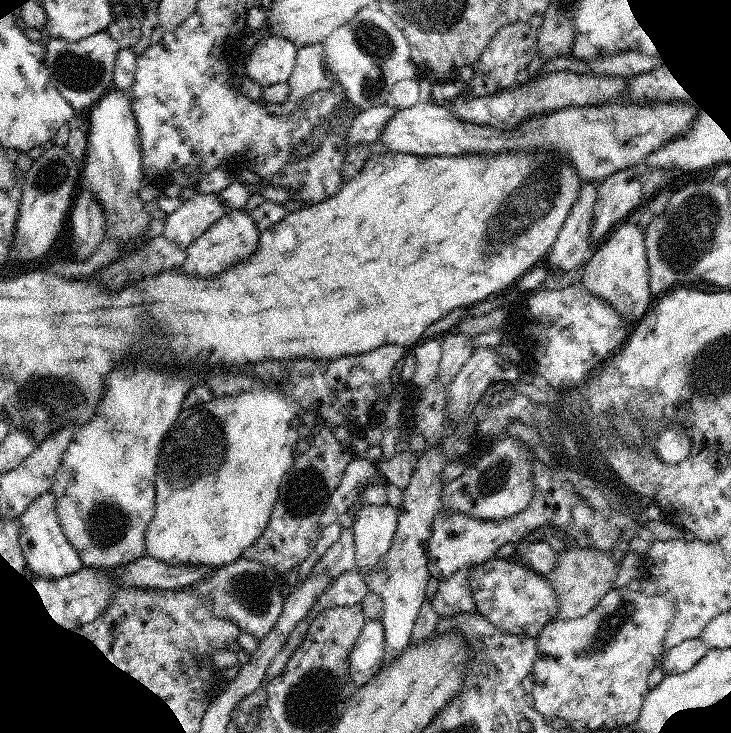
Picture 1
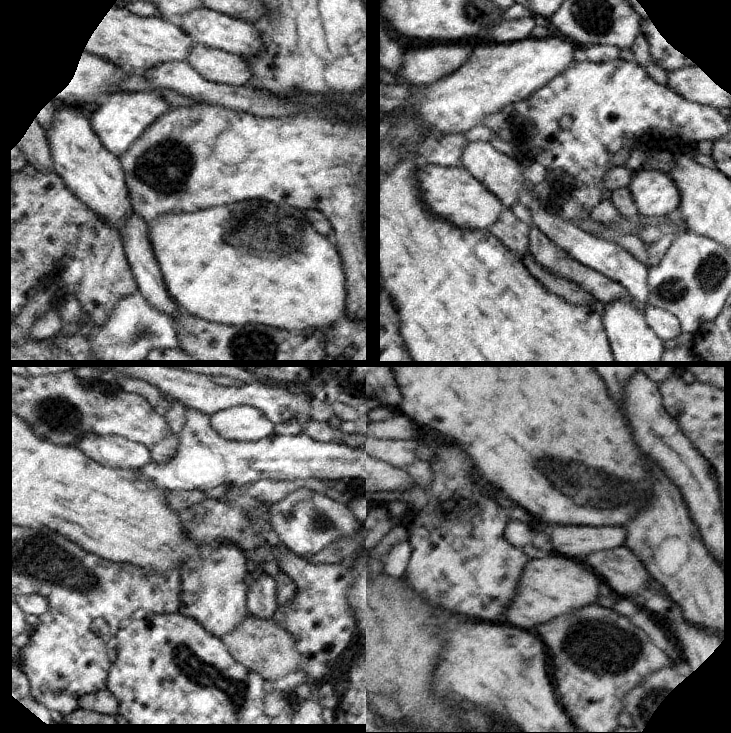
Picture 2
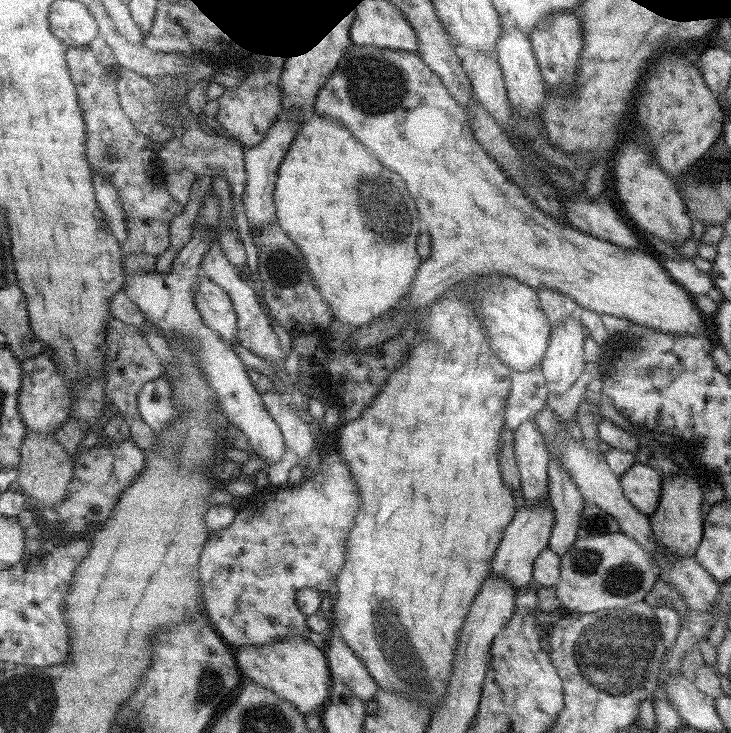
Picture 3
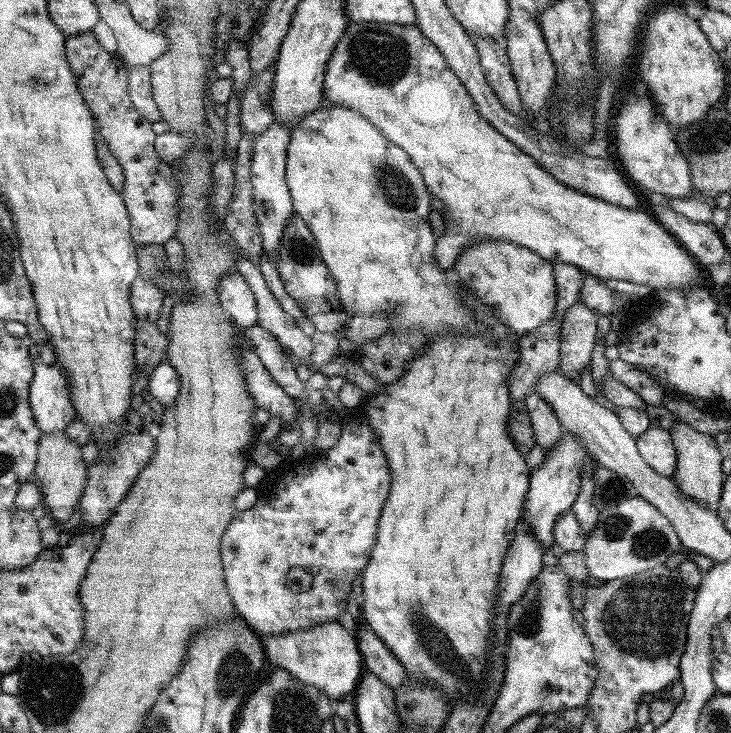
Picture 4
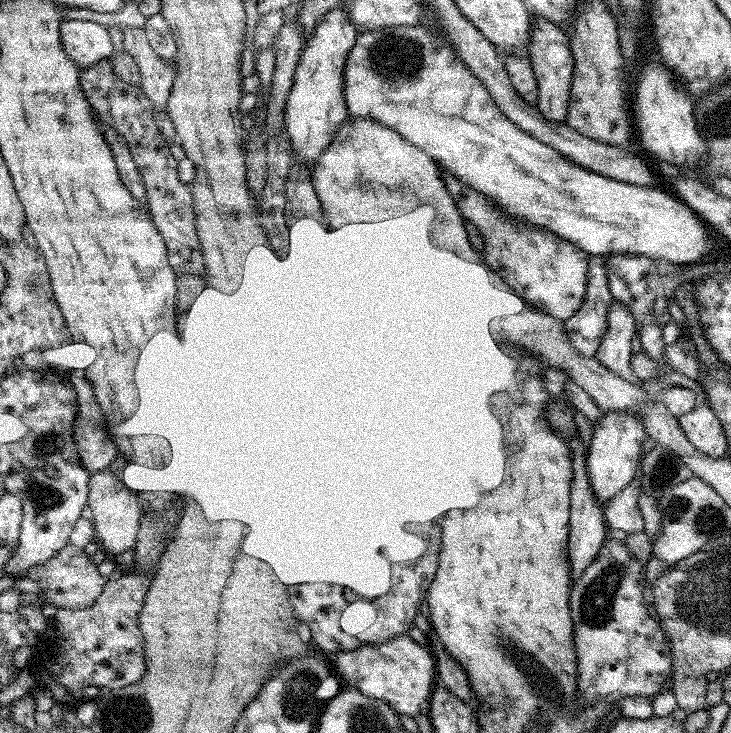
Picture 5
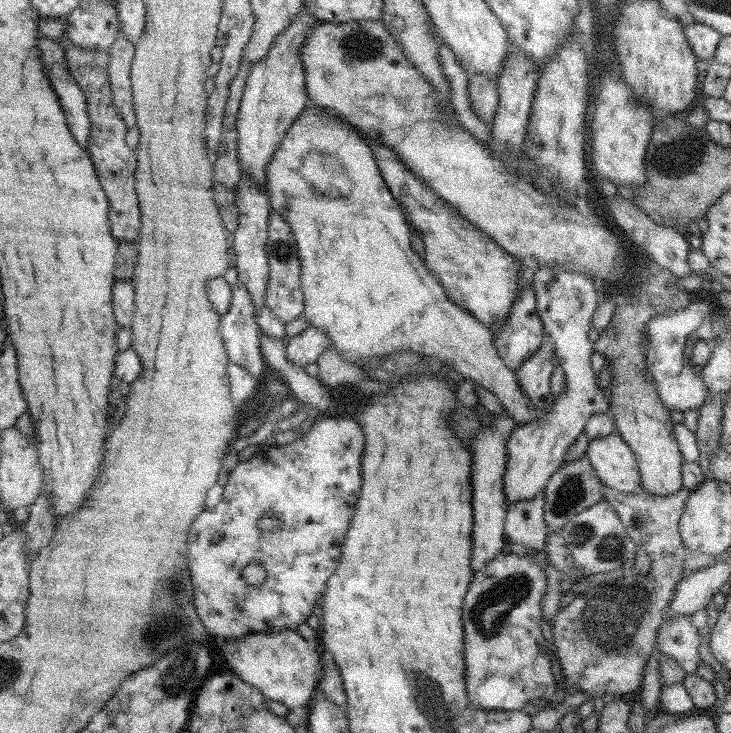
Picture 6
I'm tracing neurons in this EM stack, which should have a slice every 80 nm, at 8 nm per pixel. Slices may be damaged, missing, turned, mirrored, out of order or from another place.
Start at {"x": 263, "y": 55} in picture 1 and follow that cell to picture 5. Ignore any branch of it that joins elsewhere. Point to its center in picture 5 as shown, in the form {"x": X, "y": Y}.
{"x": 700, "y": 426}

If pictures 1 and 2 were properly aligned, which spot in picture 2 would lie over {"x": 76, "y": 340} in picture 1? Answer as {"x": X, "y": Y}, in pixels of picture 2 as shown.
{"x": 331, "y": 85}

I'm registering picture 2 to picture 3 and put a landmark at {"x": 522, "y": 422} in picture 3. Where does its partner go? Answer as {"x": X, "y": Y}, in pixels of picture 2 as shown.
{"x": 526, "y": 252}

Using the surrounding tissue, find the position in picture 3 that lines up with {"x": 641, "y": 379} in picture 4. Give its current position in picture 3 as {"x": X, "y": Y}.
{"x": 624, "y": 413}

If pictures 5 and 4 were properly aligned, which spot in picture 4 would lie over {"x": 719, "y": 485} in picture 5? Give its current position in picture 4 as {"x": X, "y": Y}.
{"x": 664, "y": 505}

